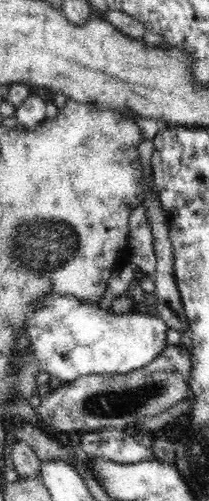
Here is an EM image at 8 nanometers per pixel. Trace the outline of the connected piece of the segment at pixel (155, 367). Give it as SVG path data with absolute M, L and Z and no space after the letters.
M183 345L164 348L145 368L128 375L88 375L59 386L36 406L38 420L62 431L68 439L68 431L98 431L103 428L123 430L139 424L144 417L156 417L166 409L184 401L190 395L191 355Z

